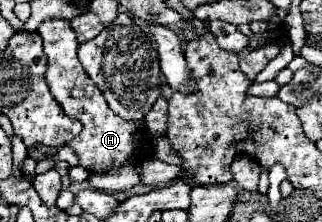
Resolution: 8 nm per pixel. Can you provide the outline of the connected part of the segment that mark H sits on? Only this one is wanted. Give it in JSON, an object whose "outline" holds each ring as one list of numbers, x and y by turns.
{"outline":[[52,19,44,21,42,27,38,27,38,33,44,37,44,53,48,57,46,63,46,83,50,87,50,93,54,95,56,103,64,109,66,115,78,119,84,125,84,131,74,137,66,147,70,147,76,157,78,165,88,169,90,173,102,175,106,171,114,171,122,167,130,159,140,159,150,153,152,139,144,127,144,123,126,121,120,115,114,115,110,111,104,95,98,91,98,87,92,83,92,79,82,69,78,57,76,57,76,35,74,29,66,19]]}

